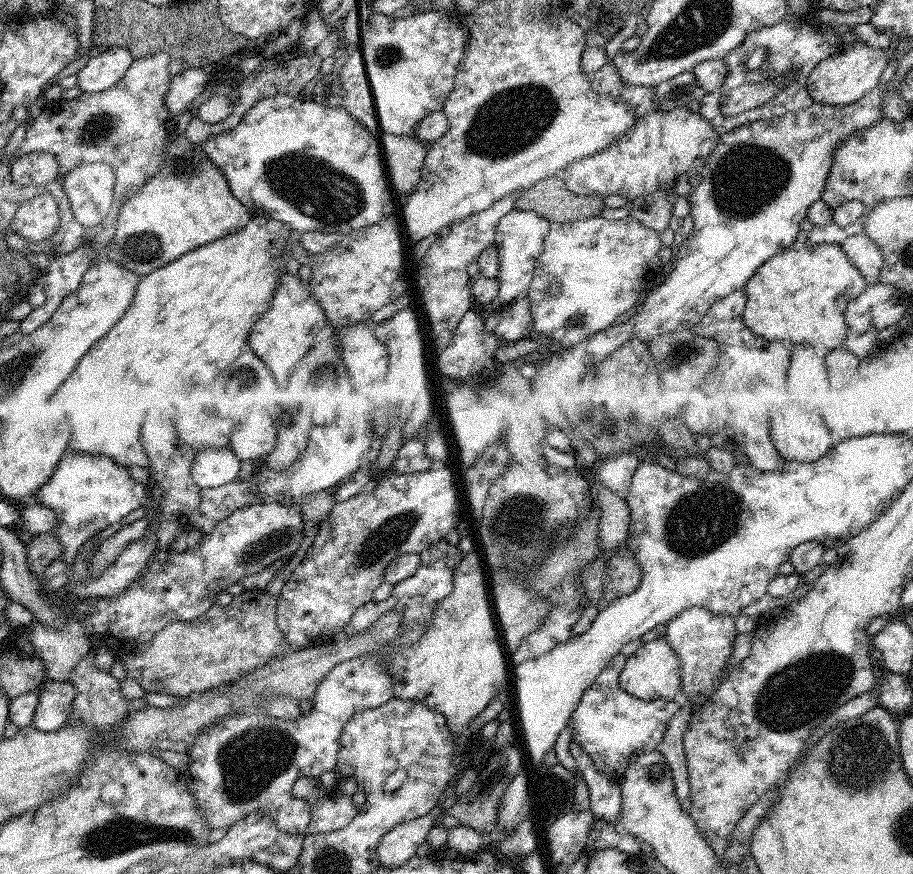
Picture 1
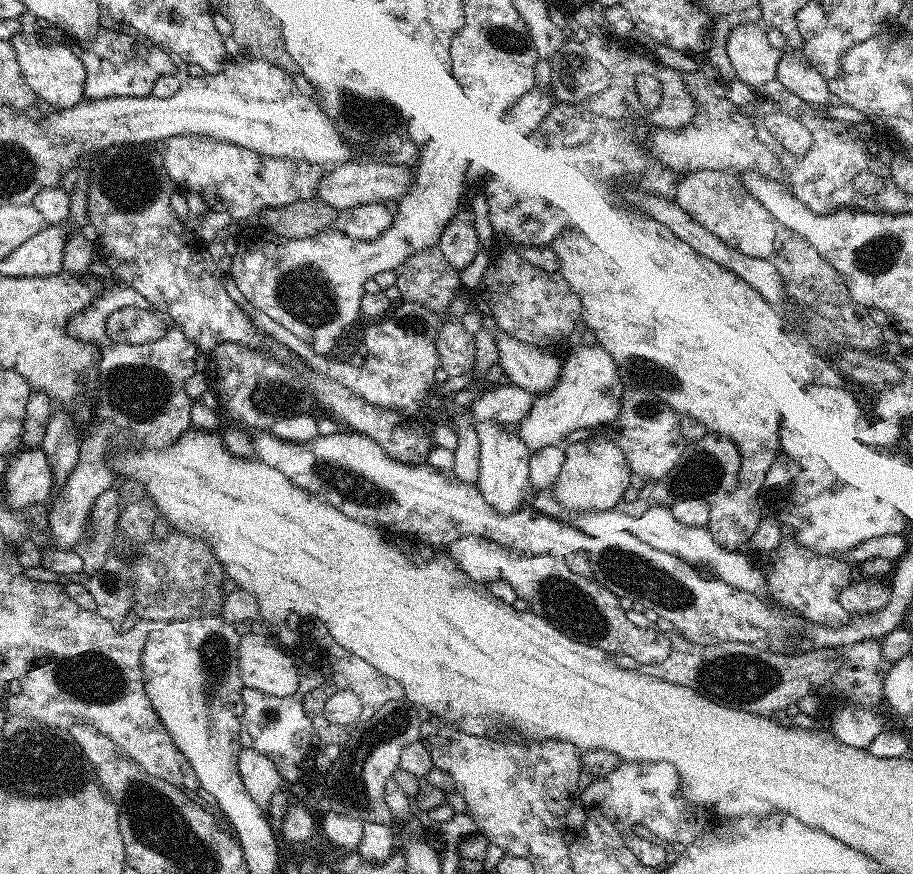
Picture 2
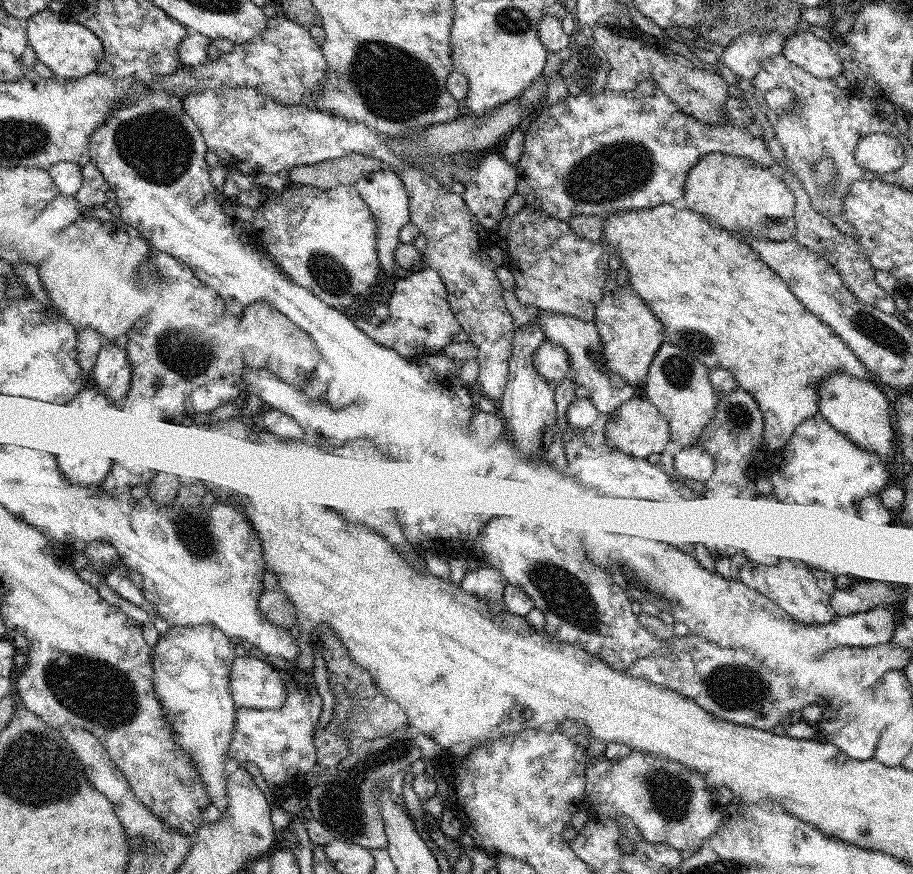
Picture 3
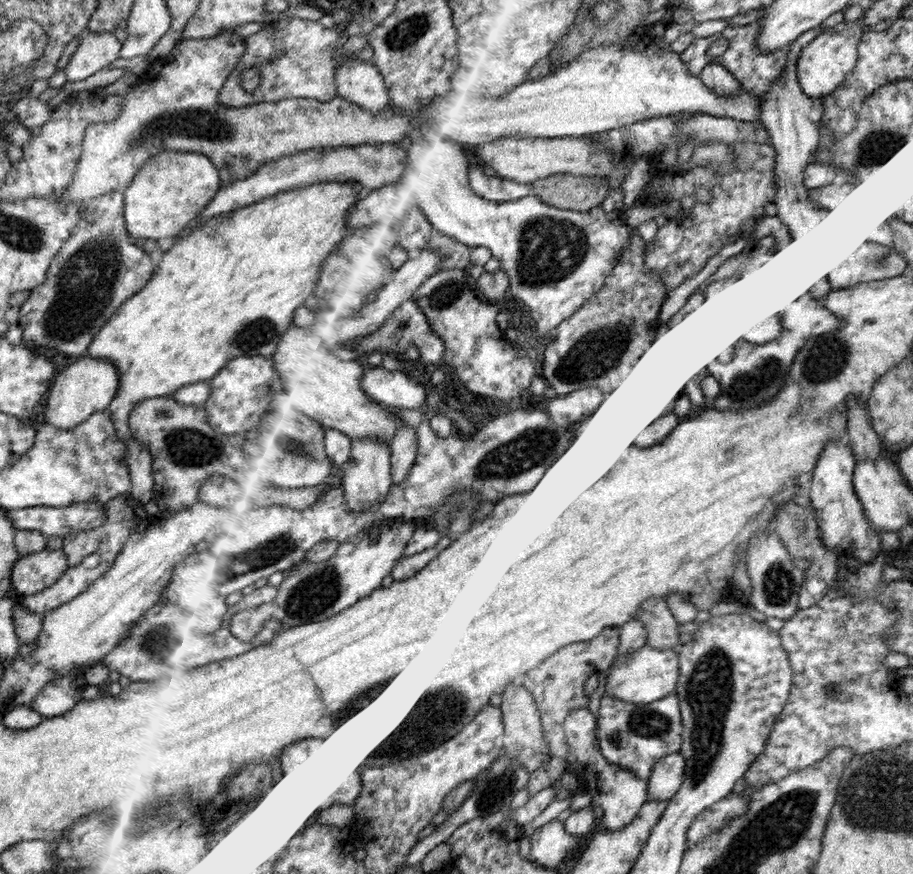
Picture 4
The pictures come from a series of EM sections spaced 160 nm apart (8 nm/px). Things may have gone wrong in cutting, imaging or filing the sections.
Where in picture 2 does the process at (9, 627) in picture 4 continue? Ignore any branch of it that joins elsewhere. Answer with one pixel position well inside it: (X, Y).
(904, 685)

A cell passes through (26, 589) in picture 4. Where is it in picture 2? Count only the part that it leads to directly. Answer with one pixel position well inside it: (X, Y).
(860, 597)

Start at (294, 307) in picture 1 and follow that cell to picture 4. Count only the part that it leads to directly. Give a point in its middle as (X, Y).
(326, 386)

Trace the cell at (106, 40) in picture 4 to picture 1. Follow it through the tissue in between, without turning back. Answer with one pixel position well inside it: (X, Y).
(103, 70)

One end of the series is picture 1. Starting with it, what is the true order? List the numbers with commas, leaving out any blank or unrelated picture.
1, 3, 2, 4

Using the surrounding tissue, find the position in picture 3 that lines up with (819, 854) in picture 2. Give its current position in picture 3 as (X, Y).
(821, 863)

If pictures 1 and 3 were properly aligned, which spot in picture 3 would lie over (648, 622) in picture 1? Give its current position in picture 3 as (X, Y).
(250, 635)

